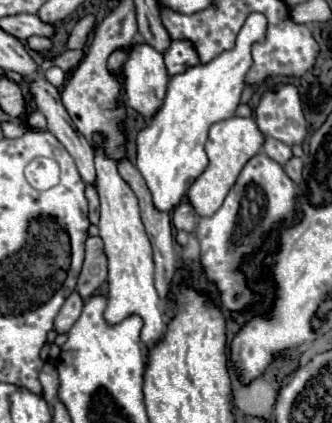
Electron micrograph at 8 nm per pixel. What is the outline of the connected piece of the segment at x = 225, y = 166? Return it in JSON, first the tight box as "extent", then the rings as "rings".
{"extent":[188,116,264,216],"rings":[[[232,116],[228,120],[212,124],[210,136],[208,136],[208,142],[206,142],[206,154],[208,154],[210,164],[188,190],[190,204],[194,206],[198,216],[212,216],[222,206],[228,190],[234,186],[244,164],[252,156],[256,156],[262,150],[262,146],[264,146],[264,134],[258,130],[254,118]]]}

